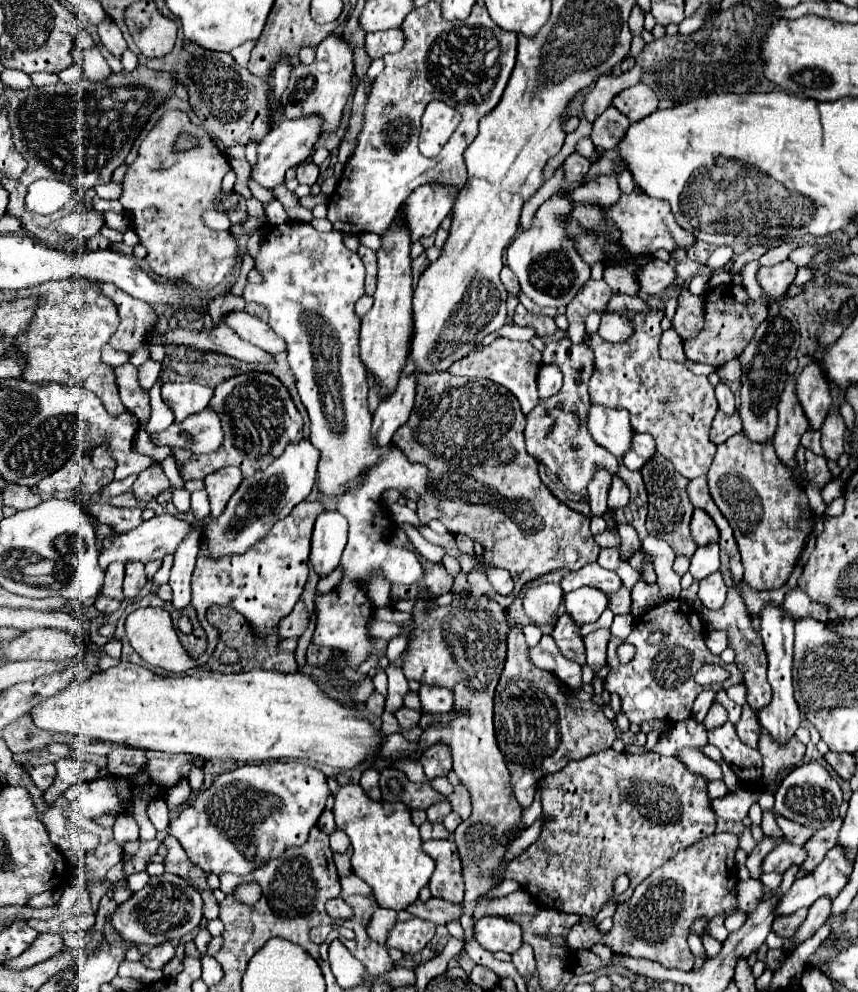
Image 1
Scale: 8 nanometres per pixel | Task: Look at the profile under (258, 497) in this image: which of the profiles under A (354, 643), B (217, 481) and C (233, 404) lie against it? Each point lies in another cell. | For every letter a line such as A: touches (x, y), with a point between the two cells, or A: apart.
A: touches (319, 457)
B: touches (229, 499)
C: touches (274, 459)

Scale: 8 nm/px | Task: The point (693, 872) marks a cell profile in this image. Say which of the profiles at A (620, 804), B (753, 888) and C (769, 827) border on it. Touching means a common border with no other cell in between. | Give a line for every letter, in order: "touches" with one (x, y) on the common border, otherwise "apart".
A: touches (664, 863)
B: touches (737, 894)
C: apart

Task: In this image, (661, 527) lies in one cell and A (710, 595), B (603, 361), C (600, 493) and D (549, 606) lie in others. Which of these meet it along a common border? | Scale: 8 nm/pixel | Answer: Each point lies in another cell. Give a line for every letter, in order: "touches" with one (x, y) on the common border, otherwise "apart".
A: apart
B: touches (674, 466)
C: apart
D: apart

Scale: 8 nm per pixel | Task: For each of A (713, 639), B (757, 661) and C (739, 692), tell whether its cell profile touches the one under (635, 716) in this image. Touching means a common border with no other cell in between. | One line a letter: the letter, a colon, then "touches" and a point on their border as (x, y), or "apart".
A: touches (708, 647)
B: touches (701, 620)
C: touches (734, 684)

